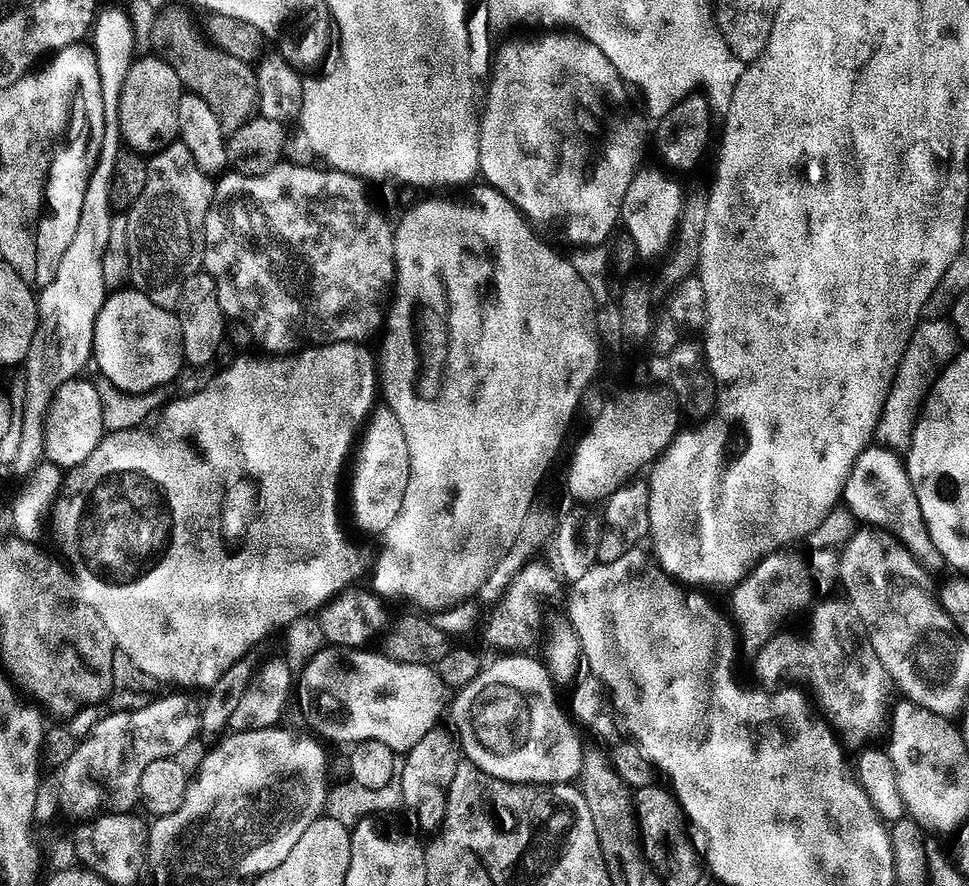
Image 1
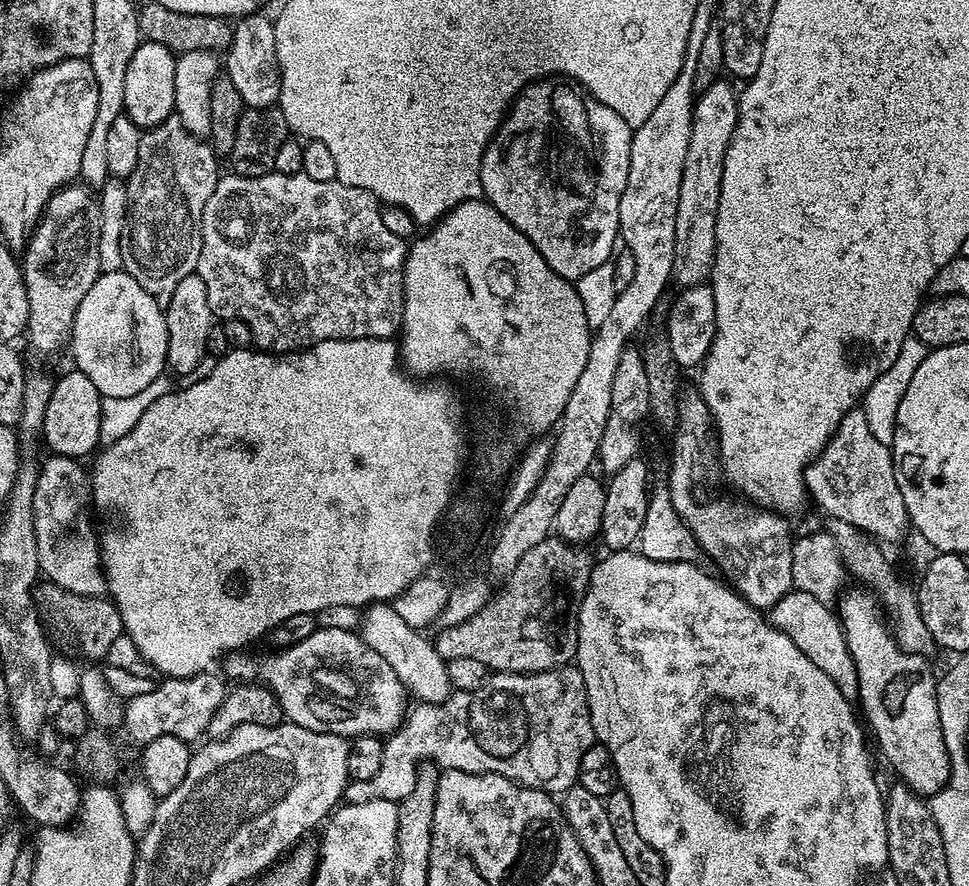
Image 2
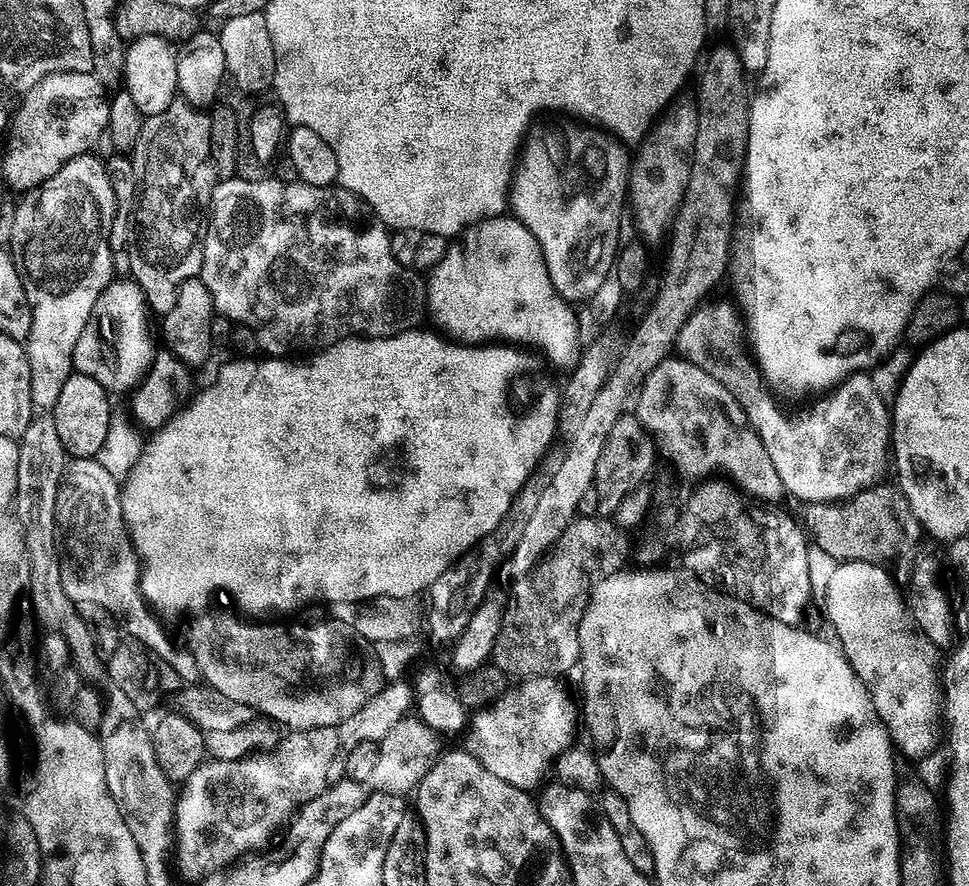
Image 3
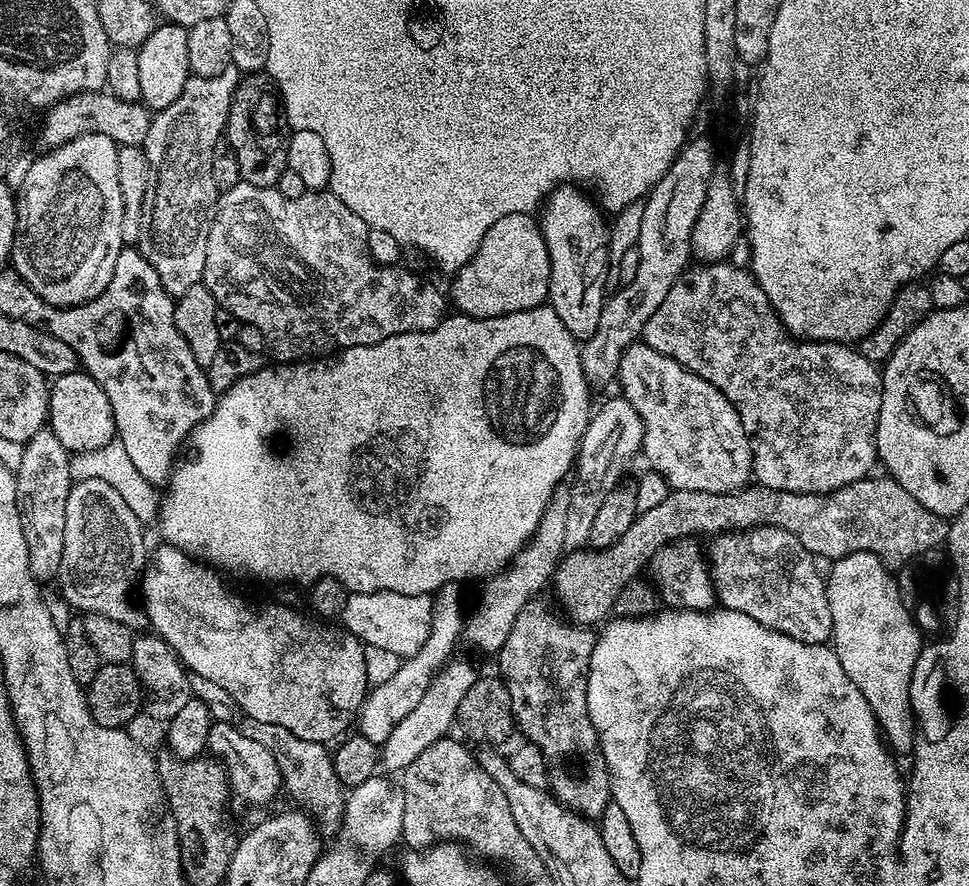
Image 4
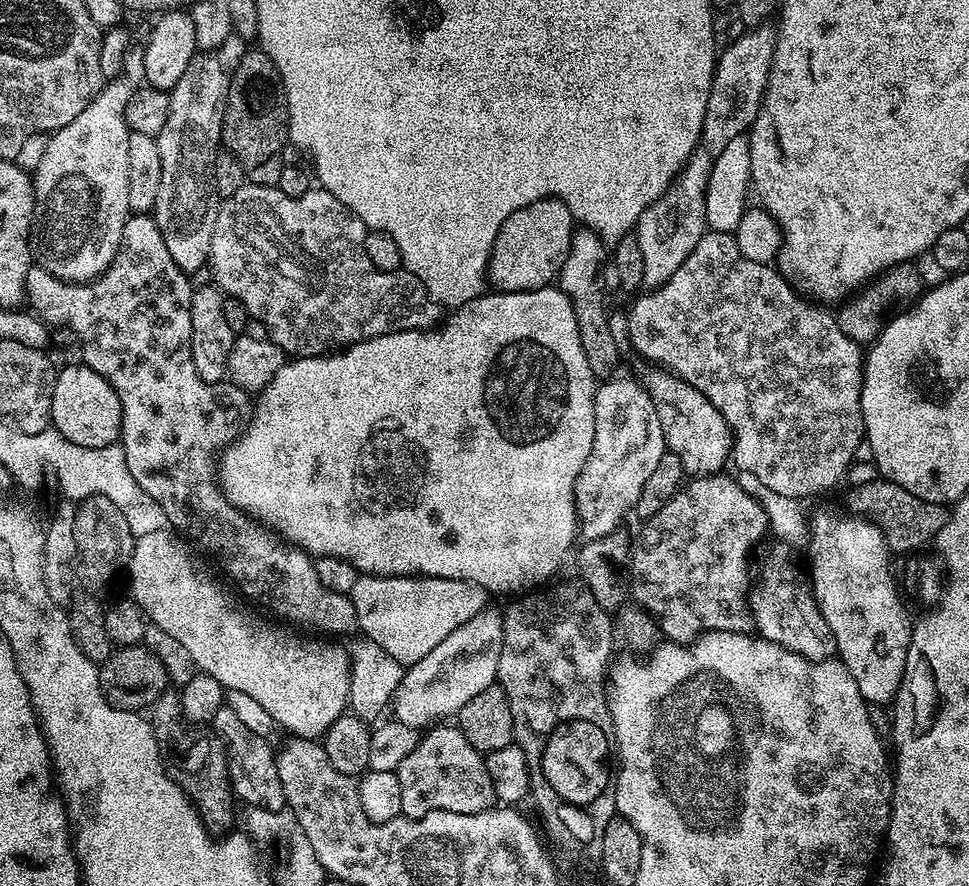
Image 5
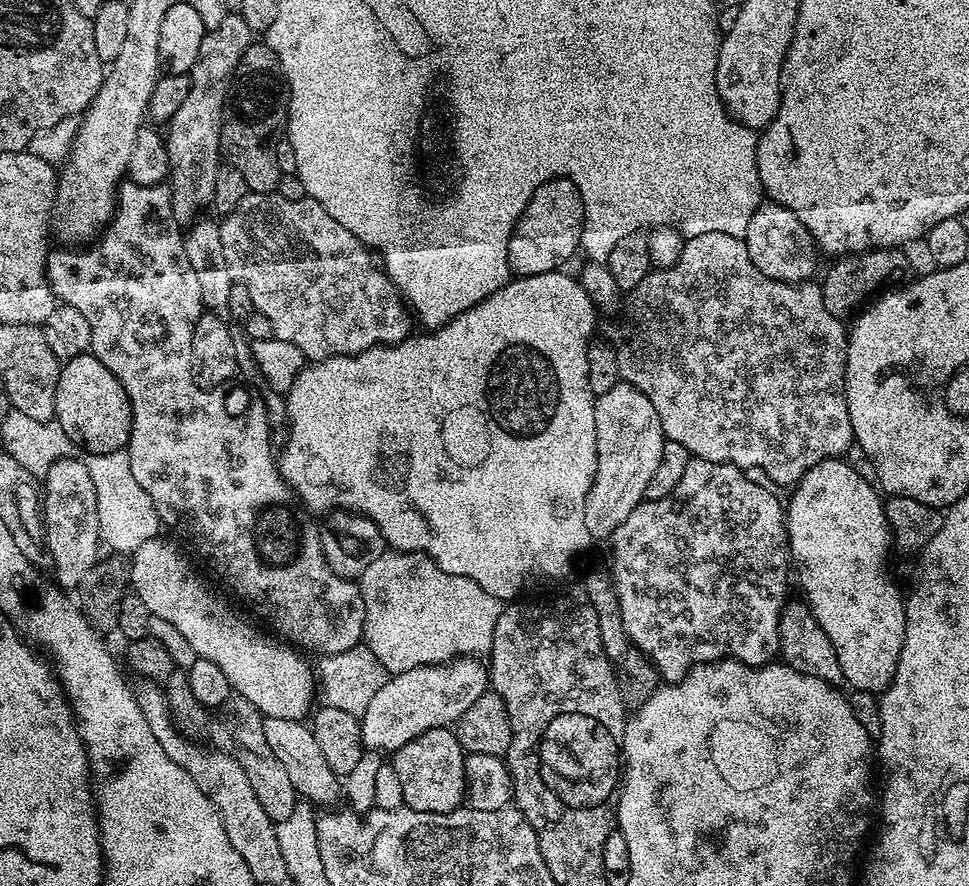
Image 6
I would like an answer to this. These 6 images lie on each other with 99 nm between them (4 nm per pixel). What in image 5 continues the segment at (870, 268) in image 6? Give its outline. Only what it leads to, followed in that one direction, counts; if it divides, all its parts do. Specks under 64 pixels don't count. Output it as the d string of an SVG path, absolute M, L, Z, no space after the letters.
M915 263L895 264L843 301L839 305L840 312L835 313L836 321L846 338L850 338L855 344L870 346L878 338L885 324L899 312L912 307L925 291L926 285L922 282L922 274L918 274Z

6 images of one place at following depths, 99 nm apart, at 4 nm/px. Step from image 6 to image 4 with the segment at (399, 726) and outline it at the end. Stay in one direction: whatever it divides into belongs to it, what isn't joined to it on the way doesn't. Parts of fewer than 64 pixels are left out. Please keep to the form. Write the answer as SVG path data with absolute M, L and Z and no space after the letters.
M551 505L544 512L538 530L529 540L522 552L513 560L510 567L491 577L484 585L480 604L465 621L465 641L484 652L499 653L502 645L510 634L514 621L528 601L537 599L547 585L551 585L556 568L563 559L565 551L565 507Z

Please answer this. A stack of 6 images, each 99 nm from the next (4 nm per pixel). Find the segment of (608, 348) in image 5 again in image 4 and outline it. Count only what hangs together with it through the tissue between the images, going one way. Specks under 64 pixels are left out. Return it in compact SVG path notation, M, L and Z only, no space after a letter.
M561 183L543 202L538 219L550 254L547 303L556 311L558 318L562 318L562 326L570 330L572 337L577 342L583 342L592 337L594 330L598 330L598 318L602 318L610 260L608 264L608 224L604 221L605 213L578 191L569 183Z

